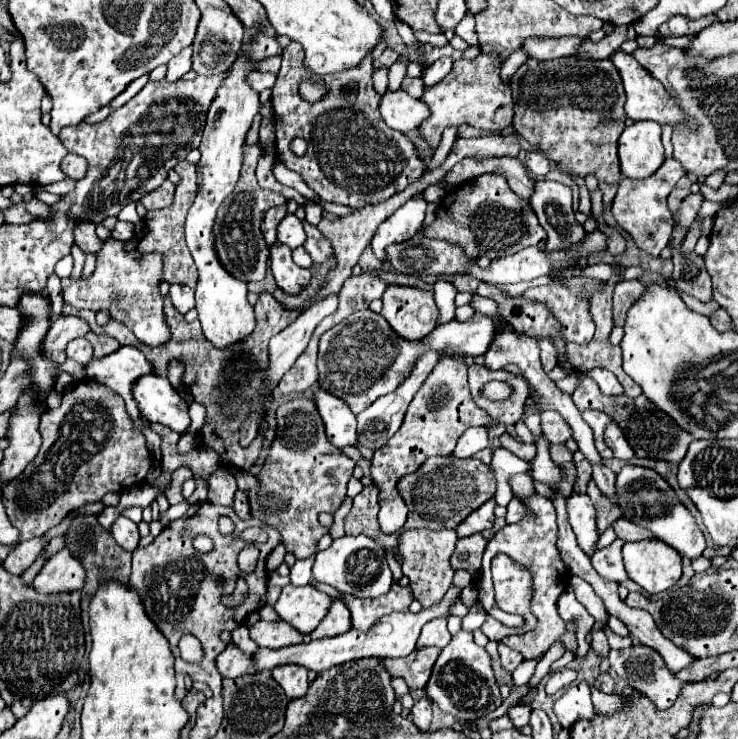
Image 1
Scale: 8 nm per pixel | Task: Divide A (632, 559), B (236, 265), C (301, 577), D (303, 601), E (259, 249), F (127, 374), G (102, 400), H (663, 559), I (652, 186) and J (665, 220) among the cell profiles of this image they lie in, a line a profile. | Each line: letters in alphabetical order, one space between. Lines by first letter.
A H
B E
C
D
F
G
I J

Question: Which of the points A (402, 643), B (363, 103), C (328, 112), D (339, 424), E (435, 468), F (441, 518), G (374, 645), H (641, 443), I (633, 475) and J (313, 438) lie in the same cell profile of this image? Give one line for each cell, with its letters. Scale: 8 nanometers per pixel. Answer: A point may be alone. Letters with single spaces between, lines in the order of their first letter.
A G
B C
D
E F
H
I
J

